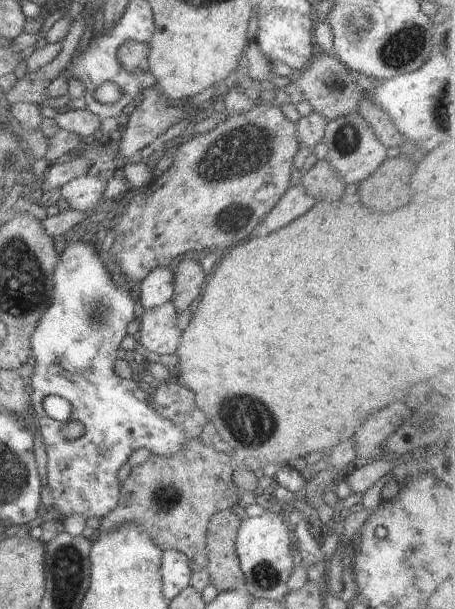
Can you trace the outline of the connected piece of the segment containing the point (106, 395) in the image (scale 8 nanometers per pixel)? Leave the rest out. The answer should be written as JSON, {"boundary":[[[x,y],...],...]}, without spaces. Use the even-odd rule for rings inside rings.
{"boundary":[[[81,239],[72,240],[69,242],[69,245],[63,250],[63,252],[59,255],[59,260],[56,262],[53,278],[52,278],[52,292],[50,305],[47,306],[47,310],[45,310],[45,314],[41,316],[41,320],[39,320],[39,324],[35,327],[33,334],[30,338],[30,345],[32,350],[32,356],[35,358],[34,369],[35,372],[30,376],[31,378],[31,397],[32,397],[32,406],[34,411],[34,416],[38,421],[39,430],[41,432],[41,436],[43,436],[43,442],[45,444],[45,450],[47,454],[47,470],[48,470],[48,485],[51,488],[52,496],[54,498],[54,506],[57,506],[59,510],[62,512],[62,519],[67,516],[73,516],[73,514],[83,514],[86,518],[100,516],[104,517],[107,513],[110,513],[119,502],[120,497],[120,488],[121,483],[119,483],[117,479],[117,472],[119,472],[119,468],[123,466],[129,460],[129,456],[131,453],[138,448],[147,448],[151,453],[155,453],[158,455],[169,456],[176,455],[177,453],[182,453],[184,451],[185,446],[191,443],[191,437],[187,436],[187,434],[174,425],[169,419],[162,417],[153,406],[149,406],[147,401],[147,393],[143,392],[137,382],[131,380],[123,380],[119,378],[114,371],[114,364],[117,358],[117,350],[119,350],[119,344],[121,344],[121,340],[127,334],[127,326],[129,326],[129,322],[135,320],[135,303],[136,301],[130,295],[126,286],[123,285],[115,273],[108,271],[105,267],[105,264],[99,257],[99,246],[92,241],[83,241]],[[47,395],[57,395],[61,398],[64,398],[71,404],[71,412],[73,413],[73,419],[78,420],[83,423],[85,426],[85,432],[83,435],[75,442],[67,442],[65,438],[63,438],[61,434],[62,428],[65,426],[64,423],[53,420],[49,418],[47,414],[45,414],[44,408],[42,407],[42,402],[45,396]]]}

